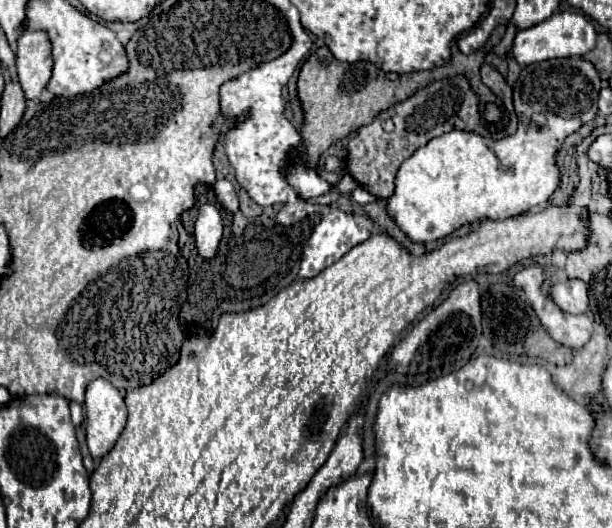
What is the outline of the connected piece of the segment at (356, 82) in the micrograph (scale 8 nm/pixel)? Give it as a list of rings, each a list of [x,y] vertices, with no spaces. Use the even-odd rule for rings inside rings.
[[[452,43],[452,57],[448,63],[428,69],[428,71],[414,71],[414,73],[404,73],[400,75],[400,79],[390,81],[386,77],[386,73],[372,63],[342,63],[338,61],[330,49],[324,45],[320,47],[316,53],[312,53],[306,63],[300,69],[298,75],[298,97],[302,101],[302,109],[304,109],[304,125],[302,125],[302,149],[300,153],[300,161],[304,161],[308,167],[316,167],[318,157],[322,155],[322,151],[326,151],[332,143],[336,143],[338,139],[346,137],[350,131],[368,125],[382,109],[388,109],[390,105],[404,101],[406,97],[410,97],[410,93],[414,93],[414,89],[420,89],[422,85],[428,85],[430,81],[436,81],[438,77],[452,77],[454,73],[466,73],[466,77],[470,77],[470,83],[474,85],[474,89],[478,89],[482,101],[486,99],[494,99],[490,95],[490,89],[480,83],[480,65],[484,63],[486,55],[492,49],[478,49],[470,55],[464,55],[462,51],[456,49],[456,45]]]

